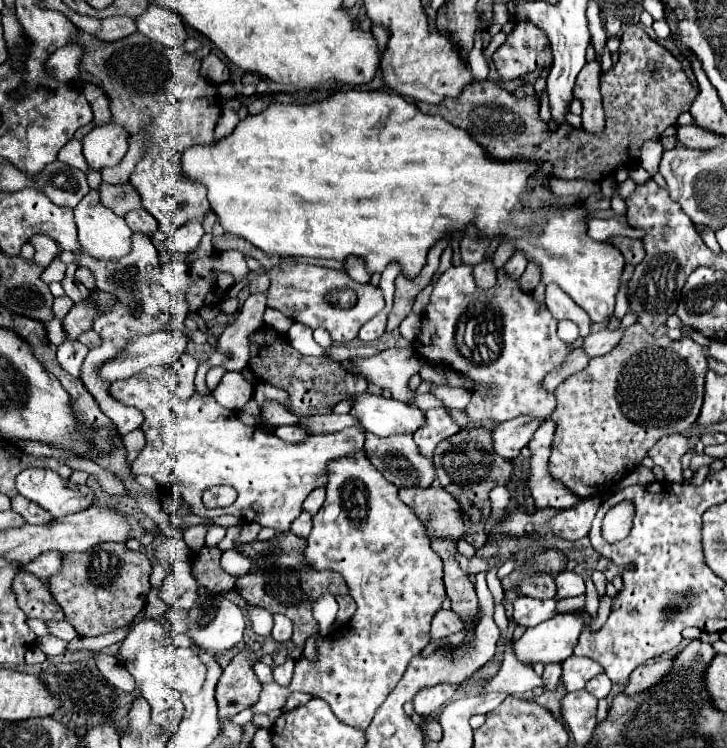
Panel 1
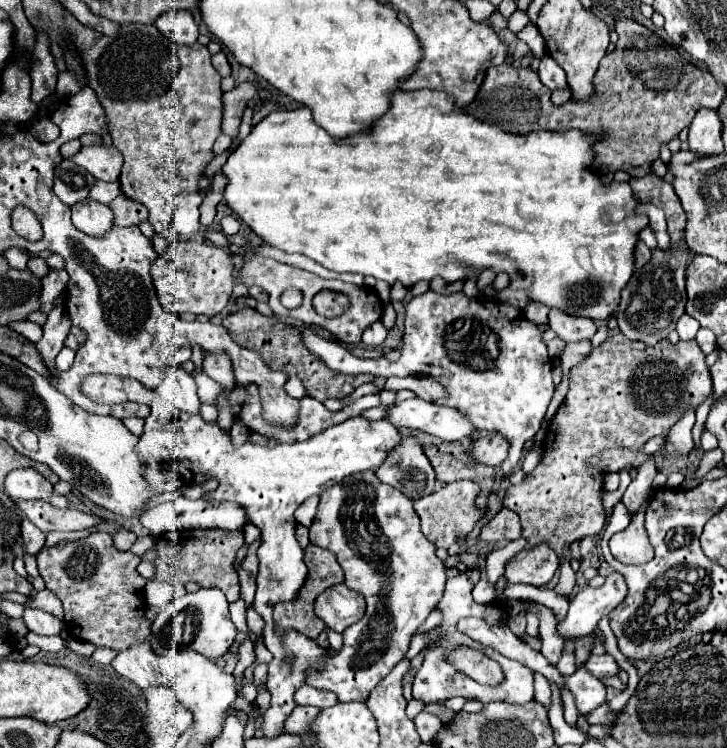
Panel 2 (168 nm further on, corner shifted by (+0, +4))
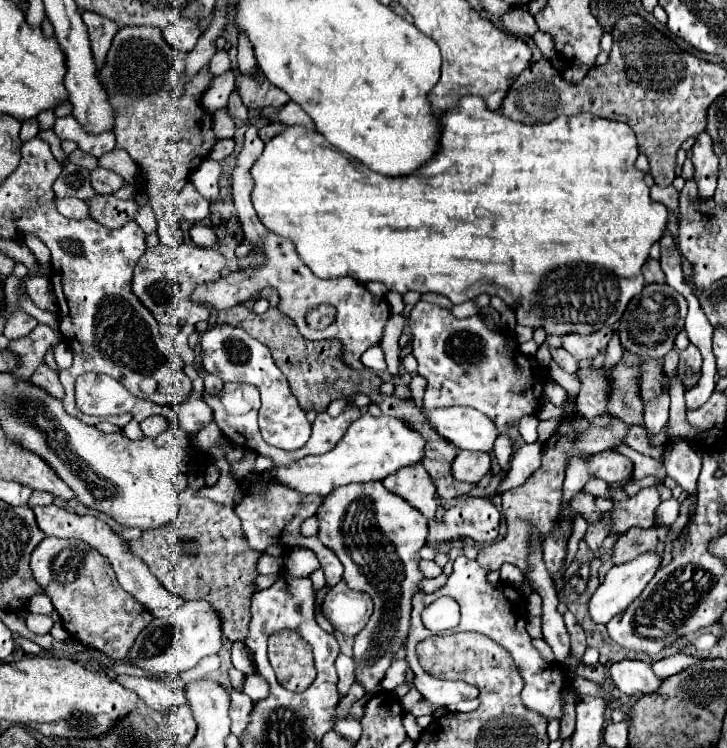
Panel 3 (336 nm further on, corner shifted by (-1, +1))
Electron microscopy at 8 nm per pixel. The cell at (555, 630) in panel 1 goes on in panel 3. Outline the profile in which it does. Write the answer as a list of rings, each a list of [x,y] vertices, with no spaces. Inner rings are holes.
[[[646,553],[638,559],[612,567],[604,583],[596,589],[592,599],[588,601],[588,613],[594,623],[606,625],[614,615],[622,613],[646,587],[646,583],[654,577],[660,565],[658,555]]]

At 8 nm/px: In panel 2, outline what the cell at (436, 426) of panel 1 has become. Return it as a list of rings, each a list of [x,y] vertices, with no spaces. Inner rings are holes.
[[[425,292],[421,296],[415,296],[405,304],[405,336],[403,336],[403,348],[401,348],[401,358],[397,362],[383,362],[383,360],[369,360],[369,358],[359,358],[351,354],[343,344],[331,342],[321,338],[313,330],[303,330],[303,342],[319,354],[319,358],[325,360],[325,364],[331,370],[339,370],[343,374],[373,374],[373,376],[431,376],[435,378],[447,392],[445,398],[437,400],[439,404],[445,406],[455,406],[469,414],[469,418],[475,422],[477,430],[489,430],[505,436],[509,442],[509,456],[503,460],[501,470],[503,474],[511,474],[521,458],[523,446],[527,440],[531,440],[547,412],[547,406],[553,398],[555,386],[551,378],[551,362],[547,354],[547,346],[541,340],[541,330],[519,310],[515,310],[511,304],[501,304],[501,302],[475,302],[469,300],[463,292],[459,294],[449,294],[441,296],[435,292]]]

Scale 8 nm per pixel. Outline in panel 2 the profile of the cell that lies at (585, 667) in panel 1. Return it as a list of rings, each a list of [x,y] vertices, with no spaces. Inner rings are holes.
[[[603,654],[603,656],[589,656],[589,660],[585,662],[587,668],[591,668],[591,674],[597,678],[605,678],[605,676],[617,676],[619,674],[619,664],[615,662],[613,656]]]

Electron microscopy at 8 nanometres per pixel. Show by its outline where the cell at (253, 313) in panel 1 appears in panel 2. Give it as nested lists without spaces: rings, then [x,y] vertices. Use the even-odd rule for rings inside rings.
[[[209,354],[203,360],[203,374],[213,378],[223,386],[235,386],[235,378],[231,374],[231,360],[225,354]]]

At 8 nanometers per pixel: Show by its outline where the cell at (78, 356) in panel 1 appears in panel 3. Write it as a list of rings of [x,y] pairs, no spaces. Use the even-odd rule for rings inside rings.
[[[58,343],[54,349],[54,359],[58,363],[58,369],[68,369],[72,365],[72,351],[68,349],[68,345]]]

